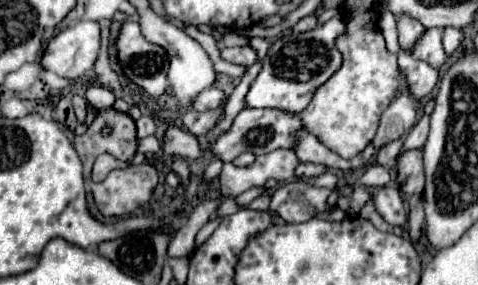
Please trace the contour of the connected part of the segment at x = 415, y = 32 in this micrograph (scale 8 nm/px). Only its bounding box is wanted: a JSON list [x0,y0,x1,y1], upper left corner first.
[397,16,425,54]

